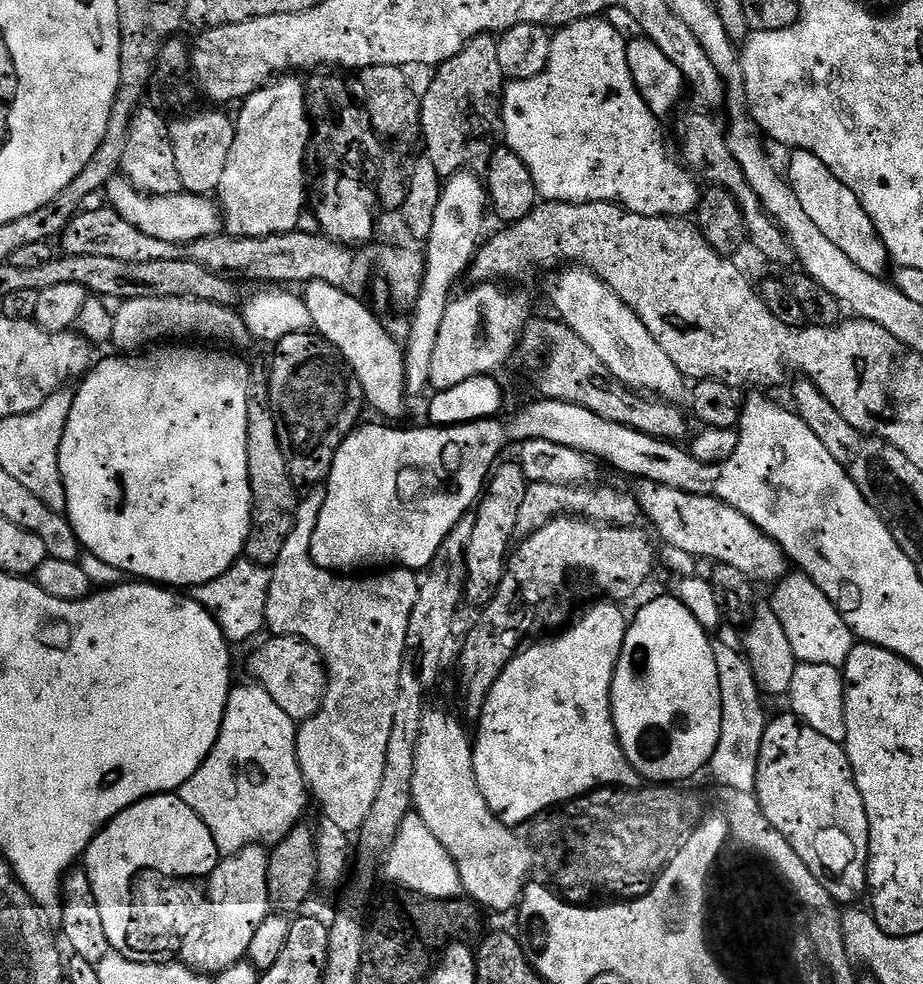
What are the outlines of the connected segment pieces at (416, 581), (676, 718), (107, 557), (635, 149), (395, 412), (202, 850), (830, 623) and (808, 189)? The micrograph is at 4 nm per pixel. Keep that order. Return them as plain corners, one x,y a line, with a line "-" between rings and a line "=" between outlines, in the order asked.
313,487
309,496
305,495
296,507
296,521
290,530
290,538
286,538
286,546
282,546
282,554
278,554
275,564
271,565
271,580
269,582
269,596
266,598
265,618
266,628
272,636
297,636
310,646
314,646
320,652
324,660
324,668
328,672
328,689
326,698
318,710
309,720
303,721
296,730
296,757
298,766
304,775
305,785
310,793
311,799
320,803
324,820
334,822
338,830
349,834
359,833
361,826
370,818
370,810
374,806
374,798
378,798
378,786
382,786
382,770
386,770
386,746
390,746
390,730
394,730
394,706
398,706
398,682
402,674
402,662
406,646
406,632
410,630
410,616
414,611
414,604
418,602
421,577
413,569
393,567
391,570
380,570
375,574
337,574
320,568
312,561
310,554
310,542
314,538
314,526
318,522
318,514
322,510
324,501
324,488
=
675,595
660,596
644,604
636,617
631,617
616,672
612,675
612,721
626,758
645,781
672,786
709,767
722,734
719,677
709,629
701,626
698,618
=
160,346
143,354
112,354
109,360
104,360
101,364
99,361
79,381
75,389
74,406
70,406
70,418
66,422
60,447
60,469
66,490
64,512
72,523
74,534
80,539
81,549
122,570
125,577
171,586
176,590
195,590
201,584
209,583
212,579
226,574
232,564
244,556
244,547
250,534
252,491
246,462
250,368
238,357
227,356
224,352
207,352
204,348
164,347
168,346
=
606,18
576,20
572,24
565,24
552,36
550,62
546,66
546,70
542,70
542,74
538,74
538,78
511,81
504,90
503,143
510,150
514,150
514,154
518,154
518,158
522,158
526,170
530,170
530,178
534,178
536,195
544,202
557,200
563,204
619,204
625,212
643,216
691,217
700,204
702,192
699,187
696,189
697,181
694,179
693,173
679,163
676,165
668,157
668,148
664,145
664,132
660,129
660,124
661,121
646,106
638,86
634,86
634,78
630,74
628,65
628,40
622,34
618,34
618,30
614,30
614,26
610,26
610,22
=
311,280
302,292
304,305
310,310
312,328
324,339
329,340
334,347
346,358
346,362
354,370
358,382
364,391
364,399
369,409
381,412
389,421
396,422
404,412
406,389
404,387
404,354
405,349
396,345
396,340
384,329
384,324
367,308
361,297
346,294
340,288
330,286
330,282
=
179,794
148,796
122,810
92,839
82,857
82,868
90,878
112,952
124,948
124,932
128,932
128,876
136,868
152,864
152,868
164,868
164,872
200,872
208,878
221,859
210,830
206,830
206,822
182,802
=
799,570
785,576
771,592
770,607
774,614
778,614
782,630
786,630
786,639
790,641
790,650
794,650
797,661
801,664
821,664
843,669
846,658
850,658
854,637
852,628
846,626
834,602
830,602
830,598
826,598
826,594
814,586
810,577
=
801,148
795,149
789,156
792,157
788,160
786,179
794,194
798,194
798,202
813,220
814,226
818,226
822,235
829,242
834,242
834,246
838,246
838,250
842,250
842,254
846,254
846,258
858,266
858,270
883,277
884,271
890,268
890,257
870,214
866,214
862,202
858,202
858,194
854,194
854,190
850,190
850,186
846,186
846,182
842,182
842,178
838,178
838,174
834,174
826,162
822,162
822,158

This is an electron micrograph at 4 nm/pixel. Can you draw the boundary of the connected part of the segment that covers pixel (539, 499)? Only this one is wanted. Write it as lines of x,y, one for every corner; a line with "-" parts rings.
550,482
529,483
522,507
518,510
517,533
527,538
551,520
559,516
582,516
596,524
607,524
610,528
635,528
641,523
640,503
631,491
619,492
616,488
592,488
596,486
554,486

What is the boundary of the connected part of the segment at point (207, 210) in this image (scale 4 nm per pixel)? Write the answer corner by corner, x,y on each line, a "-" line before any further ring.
117,174
108,184
107,196
107,203
118,215
126,218
126,222
138,226
142,234
150,234
152,238
162,238
166,242
183,246
198,238
217,235
222,228
222,212
217,201
207,200
204,194
181,190
174,196
147,196
137,190
123,174

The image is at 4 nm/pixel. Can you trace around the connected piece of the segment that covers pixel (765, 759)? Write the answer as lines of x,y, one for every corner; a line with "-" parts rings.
796,715
776,716
767,721
758,754
755,793
760,799
762,814
794,846
794,854
806,862
810,874
826,886
826,890
841,906
852,906
860,895
868,892
868,819
862,794
854,782
852,767
843,744
830,742
818,730
810,730

